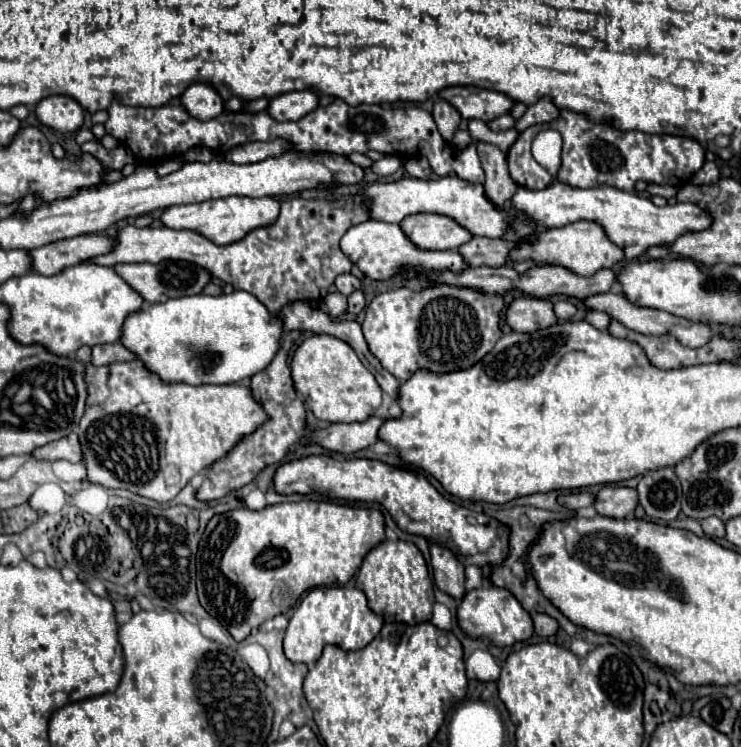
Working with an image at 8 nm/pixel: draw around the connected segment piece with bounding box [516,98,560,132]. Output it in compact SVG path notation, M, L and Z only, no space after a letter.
M540 98L536 104L526 108L526 114L520 120L516 120L516 130L520 132L534 124L548 124L558 116L560 116L560 108L556 108L552 98Z

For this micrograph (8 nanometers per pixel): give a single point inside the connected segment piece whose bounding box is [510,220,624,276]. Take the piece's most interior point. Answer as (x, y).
(582, 247)

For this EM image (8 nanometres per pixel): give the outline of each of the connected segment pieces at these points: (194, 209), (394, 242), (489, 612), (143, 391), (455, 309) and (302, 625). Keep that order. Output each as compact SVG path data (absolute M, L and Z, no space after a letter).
M228 196L220 200L206 200L200 204L184 204L184 206L170 206L162 214L162 222L174 230L192 230L208 240L216 242L218 246L226 246L228 242L238 242L248 234L248 230L256 230L256 226L272 226L280 216L280 202L264 196L264 198L246 198L246 196Z
M368 220L352 226L340 240L342 252L372 280L392 280L392 278L418 278L440 270L468 270L468 262L458 250L422 250L400 230L400 224Z
M476 588L468 590L462 604L458 606L458 624L470 638L488 638L496 646L512 646L516 642L530 640L534 634L530 614L520 606L520 602L512 596L512 592L504 588Z
M82 346L76 352L76 358L86 362L88 366L88 402L86 414L80 420L78 436L88 466L88 480L94 484L102 484L106 488L124 488L156 502L170 502L196 476L196 472L210 466L212 462L222 460L234 450L240 438L254 434L264 422L268 422L264 406L260 406L260 402L252 398L250 386L192 386L184 382L168 384L160 380L158 374L152 374L140 360L98 368L88 362L88 346Z
M438 284L414 292L396 288L378 294L366 308L362 324L370 352L400 382L416 370L432 370L434 374L450 374L452 370L468 370L480 362L500 340L500 316L506 310L504 294L484 294L480 290Z
M332 586L332 588L314 588L310 590L304 600L294 610L290 624L284 636L284 654L290 662L316 662L322 654L326 644L340 646L344 650L362 650L376 638L384 620L382 616L374 614L362 590L352 586Z

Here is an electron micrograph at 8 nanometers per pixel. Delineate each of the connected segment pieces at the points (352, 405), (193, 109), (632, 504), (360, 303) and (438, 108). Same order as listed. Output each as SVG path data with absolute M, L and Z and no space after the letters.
M314 334L306 338L292 358L292 380L298 396L308 404L318 420L366 422L382 404L382 390L372 372L364 368L352 346L330 334Z
M192 84L182 94L182 106L192 114L192 118L208 120L224 112L224 100L208 84Z
M604 486L598 494L596 494L596 512L600 516L610 516L610 518L626 518L630 514L634 514L638 506L638 494L634 488L612 488L612 486Z
M356 290L348 296L348 312L358 314L364 310L364 306L366 306L366 300L364 300L364 294L360 290Z
M440 98L440 100L434 102L432 114L434 114L434 120L438 124L438 130L440 130L442 138L446 142L452 142L452 136L454 136L458 124L460 124L460 112L452 104L448 104L446 100Z

